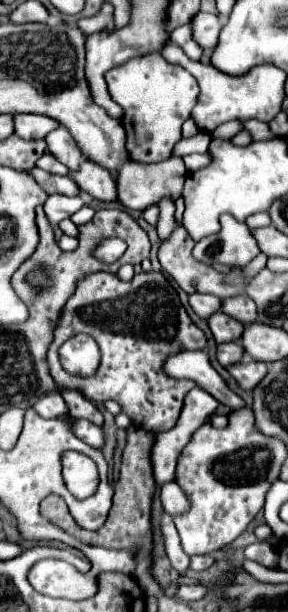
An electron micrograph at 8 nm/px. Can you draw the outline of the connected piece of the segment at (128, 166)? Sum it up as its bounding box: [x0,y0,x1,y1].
[116,157,186,211]

